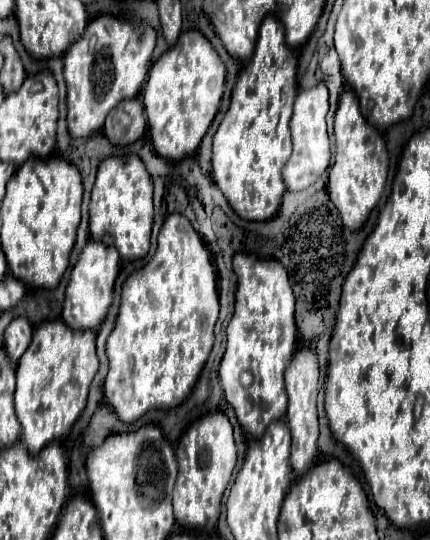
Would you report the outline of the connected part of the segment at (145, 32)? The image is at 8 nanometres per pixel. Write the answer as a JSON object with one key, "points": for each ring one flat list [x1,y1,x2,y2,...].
{"points":[[100,16,92,20,78,42,64,54,64,80,68,86,68,132,72,138,90,138,104,126,108,112,122,100,134,98,150,70,156,30,146,24]]}

